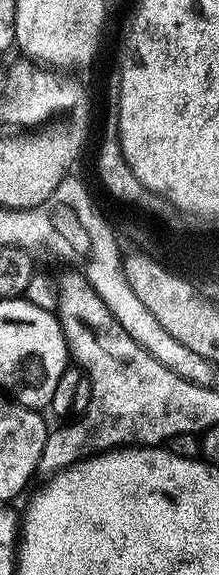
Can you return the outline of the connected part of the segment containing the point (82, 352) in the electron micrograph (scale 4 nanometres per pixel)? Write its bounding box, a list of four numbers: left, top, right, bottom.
[37,269,196,476]

